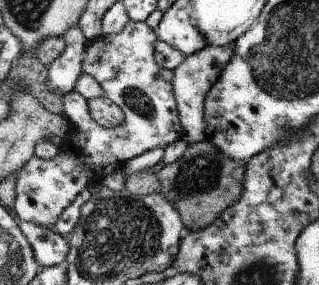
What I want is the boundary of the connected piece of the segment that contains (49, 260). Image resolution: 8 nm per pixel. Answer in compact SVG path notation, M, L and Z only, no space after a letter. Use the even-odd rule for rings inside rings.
M23 222L19 225L27 238L30 238L35 258L42 268L59 265L66 261L68 254L67 238L58 234L52 227Z

